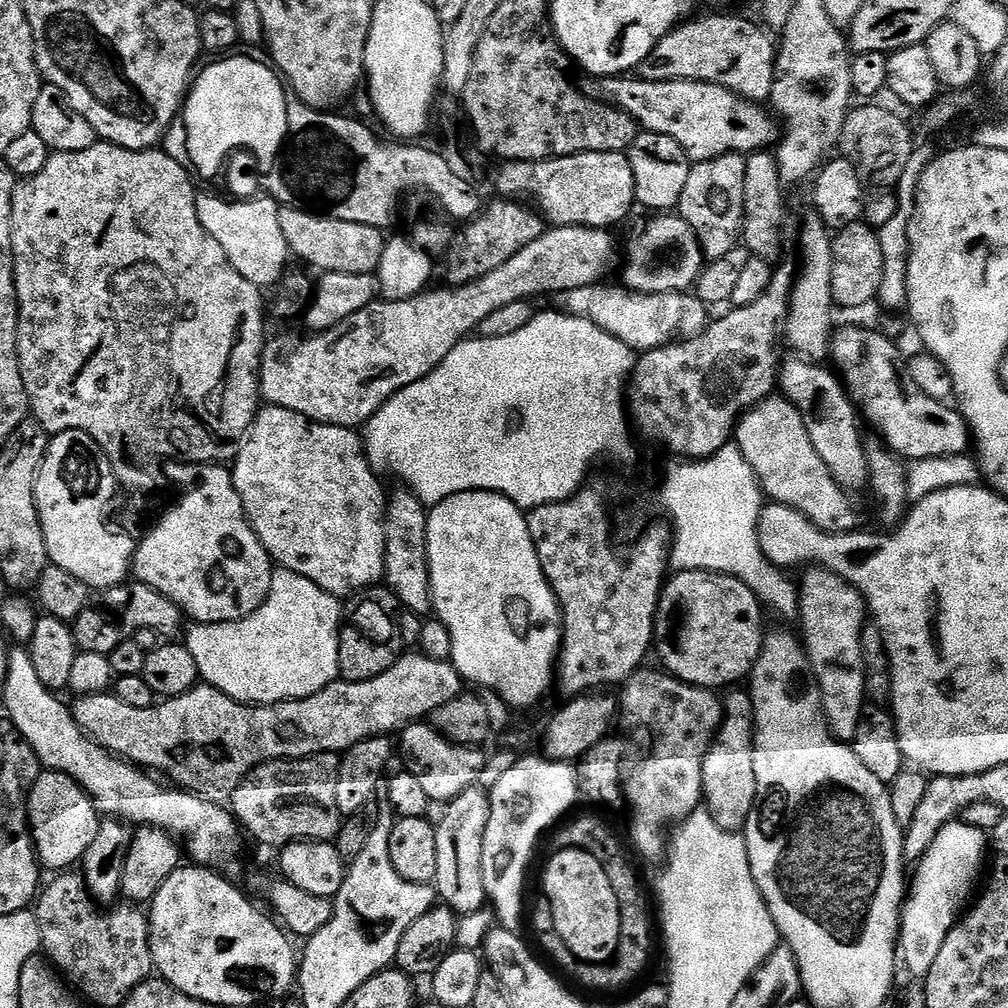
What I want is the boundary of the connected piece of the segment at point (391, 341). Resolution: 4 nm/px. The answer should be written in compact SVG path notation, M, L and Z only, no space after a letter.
M573 224L561 228L552 226L529 245L522 246L504 265L469 284L442 288L432 286L405 300L377 298L333 328L308 334L304 341L295 340L292 336L269 339L260 355L258 385L261 397L271 407L301 412L307 420L315 420L317 424L359 429L367 425L368 419L395 392L432 373L444 361L446 354L450 354L460 341L469 339L483 319L494 314L494 310L510 306L510 302L531 301L532 296L540 296L543 292L569 292L578 290L578 286L601 283L612 268L612 259L618 256L618 244L612 241L612 234L603 228L583 228Z

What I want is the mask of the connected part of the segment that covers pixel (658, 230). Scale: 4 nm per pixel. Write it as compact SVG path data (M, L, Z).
M679 215L656 216L653 220L645 222L641 228L632 232L632 237L622 244L622 260L624 256L624 280L623 287L629 292L641 292L642 294L666 294L667 292L688 292L696 283L706 263L704 252L700 249L696 235L685 220Z

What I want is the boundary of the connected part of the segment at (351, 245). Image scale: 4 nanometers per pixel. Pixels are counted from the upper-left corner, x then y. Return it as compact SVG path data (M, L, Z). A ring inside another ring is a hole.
M281 207L278 226L281 227L282 238L286 238L289 253L295 259L297 256L298 259L320 268L321 273L337 272L338 274L358 274L359 276L375 273L386 243L385 233L374 226L358 226L358 222L342 222L329 216L315 216L312 211L303 212L293 208Z

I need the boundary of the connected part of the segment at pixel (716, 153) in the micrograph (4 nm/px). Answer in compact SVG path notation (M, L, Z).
M632 78L601 79L595 95L601 101L621 108L643 131L674 138L692 164L701 164L731 152L763 152L777 139L777 121L771 115L768 117L759 103L735 96L728 88L697 80L650 82L628 79Z

